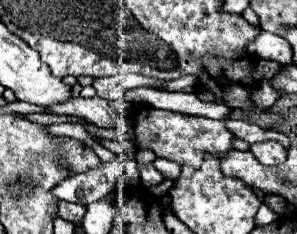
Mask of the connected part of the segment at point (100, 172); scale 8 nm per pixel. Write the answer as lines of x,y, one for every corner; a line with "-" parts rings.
120,152
112,162
102,162
92,170
70,176
64,182
60,182
52,192
60,200
80,202
84,206
102,200
114,190
116,180
124,174
126,160
134,160
134,152

